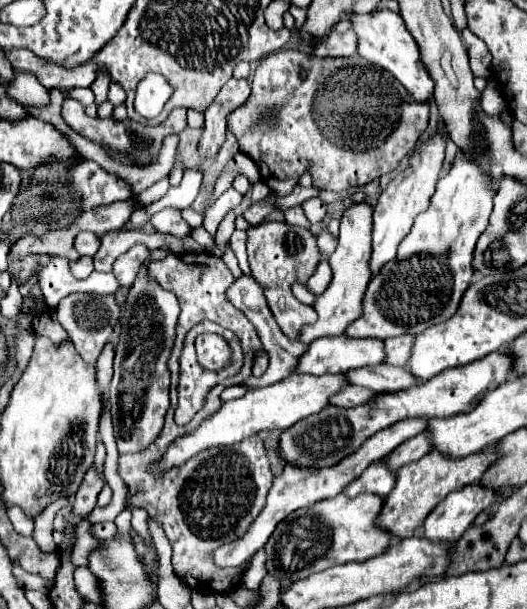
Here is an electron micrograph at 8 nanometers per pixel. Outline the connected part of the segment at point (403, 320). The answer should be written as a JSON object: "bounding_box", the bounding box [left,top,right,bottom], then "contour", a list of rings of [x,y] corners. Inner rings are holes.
{"bounding_box":[346,151,496,339],"contour":[[[462,151],[456,155],[450,173],[438,179],[436,193],[432,195],[428,209],[416,217],[410,233],[400,243],[398,257],[392,263],[386,263],[384,271],[380,271],[380,275],[376,275],[374,281],[370,281],[364,295],[362,317],[352,327],[348,327],[346,335],[376,337],[376,339],[388,339],[396,335],[418,335],[424,329],[442,323],[444,319],[450,319],[458,311],[462,295],[468,289],[470,279],[474,275],[472,253],[476,239],[488,225],[488,215],[492,211],[492,199],[496,187],[490,185],[488,181],[490,179],[482,173],[478,163],[474,163]]]}

